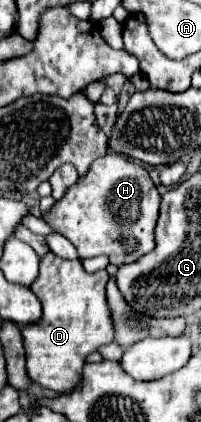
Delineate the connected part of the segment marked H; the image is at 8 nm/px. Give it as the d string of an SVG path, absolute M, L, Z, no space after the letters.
M107 153L93 161L87 175L79 177L41 217L55 233L73 243L79 259L107 255L113 265L123 265L137 261L155 247L153 229L159 215L159 201L161 195L139 161L119 157L119 153Z

